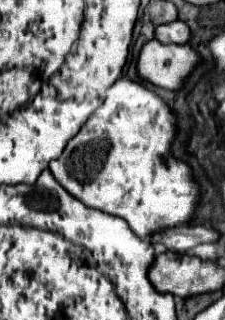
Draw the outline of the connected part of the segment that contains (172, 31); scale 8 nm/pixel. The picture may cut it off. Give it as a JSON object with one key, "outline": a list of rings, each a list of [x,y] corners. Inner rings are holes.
{"outline":[[[174,20],[174,22],[168,22],[168,24],[156,26],[154,36],[156,36],[156,40],[160,40],[164,44],[168,44],[168,42],[186,44],[186,40],[190,38],[190,30],[188,30],[188,26],[184,22]]]}

